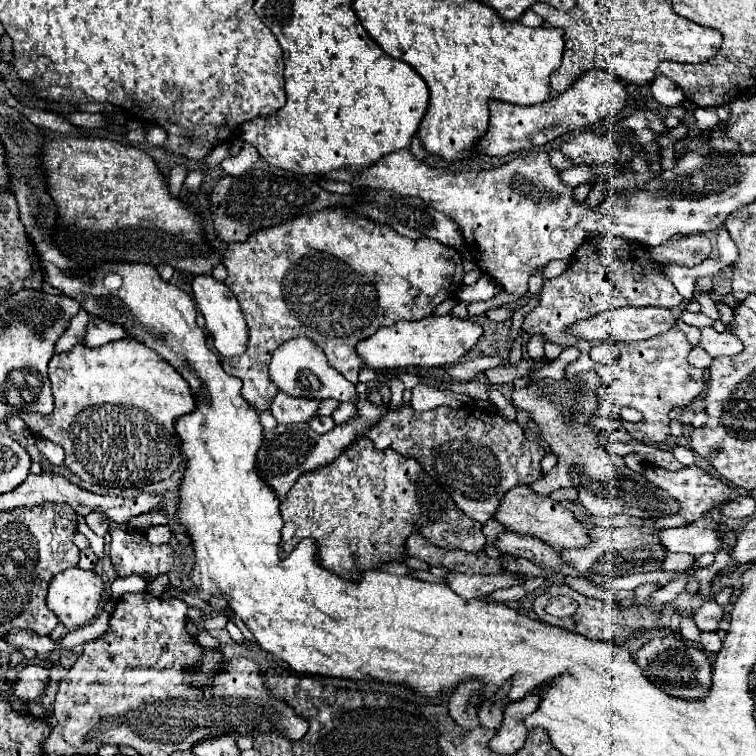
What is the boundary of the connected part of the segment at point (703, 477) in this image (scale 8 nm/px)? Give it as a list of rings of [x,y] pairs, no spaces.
[[[644,464],[642,474],[644,474],[652,484],[656,484],[656,486],[662,488],[662,490],[666,490],[674,500],[678,500],[678,504],[680,504],[678,514],[684,516],[688,522],[698,520],[704,512],[712,510],[712,508],[718,506],[718,504],[724,504],[724,502],[730,500],[730,496],[732,496],[732,488],[730,488],[728,484],[724,484],[722,478],[710,474],[708,470],[700,468],[698,464],[684,466],[682,470],[664,470],[664,468],[658,468],[658,466],[652,466],[652,464]]]

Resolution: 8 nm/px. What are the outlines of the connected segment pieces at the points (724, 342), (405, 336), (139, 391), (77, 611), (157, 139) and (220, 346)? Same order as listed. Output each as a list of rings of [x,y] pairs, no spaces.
[[[712,326],[702,328],[700,348],[704,348],[712,358],[716,356],[736,356],[742,352],[742,342],[730,332],[716,332]]]
[[[428,316],[416,322],[398,322],[390,328],[380,328],[374,336],[356,344],[362,362],[374,372],[396,370],[406,366],[444,366],[456,364],[482,336],[482,326],[476,320],[458,320],[454,316]]]
[[[132,338],[114,340],[100,348],[78,344],[70,352],[54,354],[48,374],[54,390],[54,410],[46,416],[22,414],[20,418],[36,438],[42,436],[64,448],[64,466],[84,480],[84,490],[108,494],[108,488],[140,488],[166,480],[174,470],[180,468],[182,458],[174,422],[178,416],[194,410],[194,398],[188,382],[154,350],[138,344]]]
[[[76,566],[52,578],[46,604],[66,628],[76,628],[96,618],[102,592],[104,582],[98,572]]]
[[[152,126],[148,130],[148,134],[146,134],[146,140],[152,142],[152,144],[156,144],[156,146],[162,146],[164,140],[168,140],[168,132],[162,126]]]
[[[194,276],[192,280],[192,298],[196,308],[206,318],[206,330],[214,336],[214,346],[222,356],[240,356],[246,350],[246,322],[236,302],[236,296],[226,288],[224,282],[218,282],[212,276]]]

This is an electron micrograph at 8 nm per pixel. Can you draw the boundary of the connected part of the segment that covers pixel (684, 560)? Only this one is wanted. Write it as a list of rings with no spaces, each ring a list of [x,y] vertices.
[[[670,554],[664,558],[662,570],[670,570],[670,572],[678,572],[678,570],[688,570],[694,562],[692,554]]]

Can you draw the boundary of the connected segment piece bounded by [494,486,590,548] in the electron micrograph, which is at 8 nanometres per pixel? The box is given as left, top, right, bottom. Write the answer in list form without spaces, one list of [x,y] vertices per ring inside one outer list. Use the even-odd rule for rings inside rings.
[[[518,486],[512,488],[500,502],[494,518],[502,522],[508,530],[520,532],[520,534],[530,534],[554,548],[584,548],[584,544],[590,544],[590,534],[588,526],[576,520],[576,516],[554,502],[550,496],[540,496],[530,490],[530,486]]]

